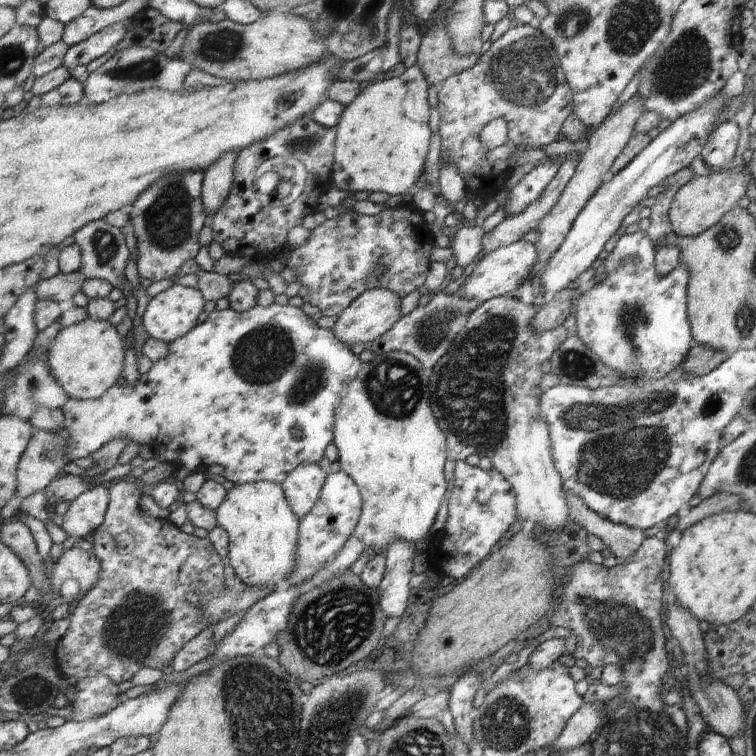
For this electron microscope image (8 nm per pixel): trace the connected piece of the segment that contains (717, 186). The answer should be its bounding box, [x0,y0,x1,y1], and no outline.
[667,165,752,237]

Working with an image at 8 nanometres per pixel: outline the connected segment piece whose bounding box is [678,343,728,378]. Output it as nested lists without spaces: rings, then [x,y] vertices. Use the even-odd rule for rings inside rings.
[[[691,344],[685,358],[678,364],[686,378],[700,377],[717,368],[728,356],[723,351]]]

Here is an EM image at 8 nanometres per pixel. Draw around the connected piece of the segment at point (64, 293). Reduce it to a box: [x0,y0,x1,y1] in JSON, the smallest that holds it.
[34,273,82,301]

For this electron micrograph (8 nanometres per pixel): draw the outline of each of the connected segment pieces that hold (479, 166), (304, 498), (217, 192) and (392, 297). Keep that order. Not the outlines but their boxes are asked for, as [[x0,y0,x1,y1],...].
[[437,24,574,204],[282,463,328,519],[202,152,238,212],[333,289,401,345]]

